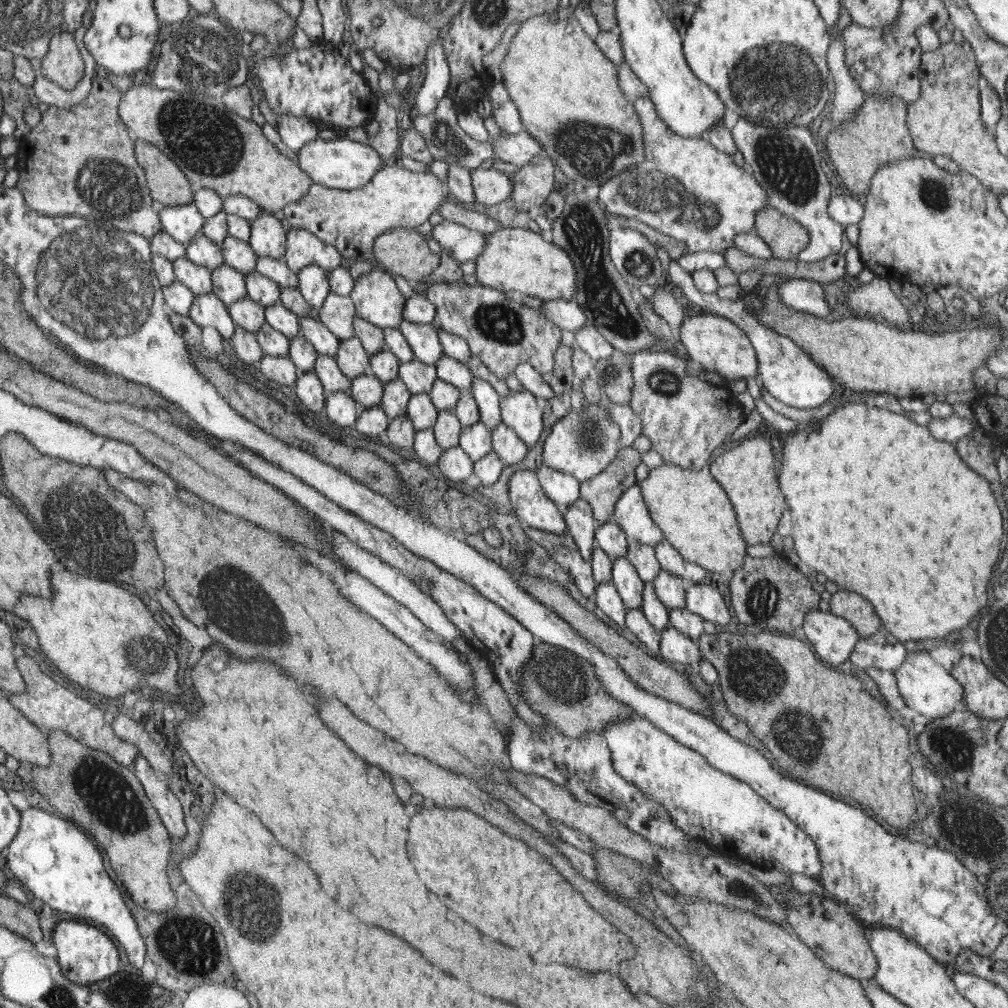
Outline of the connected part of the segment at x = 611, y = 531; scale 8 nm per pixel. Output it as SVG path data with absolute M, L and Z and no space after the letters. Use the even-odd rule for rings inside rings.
M612 519L598 524L595 529L596 546L602 548L612 562L616 558L628 558L628 539L625 530Z

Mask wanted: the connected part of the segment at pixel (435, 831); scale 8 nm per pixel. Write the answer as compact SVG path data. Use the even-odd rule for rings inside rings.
M436 806L432 810L417 808L415 812L418 814L412 818L408 852L412 852L412 864L416 864L416 872L424 876L424 884L428 884L428 888L432 888L432 892L436 892L436 896L448 904L448 908L460 912L460 916L464 916L464 920L474 924L480 932L490 938L504 940L512 948L528 948L536 962L562 962L566 966L580 966L590 972L608 970L616 974L622 960L634 959L637 951L634 940L616 929L606 918L602 918L596 910L592 910L582 894L576 892L572 884L568 884L556 872L556 868L530 845L508 836L496 825L486 822L466 808Z

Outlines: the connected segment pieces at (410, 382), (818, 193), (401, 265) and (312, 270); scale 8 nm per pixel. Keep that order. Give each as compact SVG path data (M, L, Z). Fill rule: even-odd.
M415 357L408 362L399 361L398 377L411 394L430 392L434 380L437 379L436 367L431 364L420 362Z
M738 119L731 136L744 157L745 164L765 188L768 204L784 216L792 217L810 233L810 244L797 258L814 262L842 252L847 244L845 226L828 215L831 198L830 180L822 170L823 155L813 127L775 128L756 126L748 119Z
M408 227L380 235L368 255L376 265L403 276L410 284L422 281L440 266L440 256L428 248L424 235Z
M311 264L310 267L304 267L302 271L297 272L297 277L297 289L310 306L319 309L331 291L329 272L321 266Z

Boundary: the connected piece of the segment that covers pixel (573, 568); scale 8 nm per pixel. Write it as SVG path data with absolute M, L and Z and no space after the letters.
M531 527L526 530L526 533L534 542L543 546L552 560L574 579L586 598L594 599L597 584L593 578L591 562L584 560L570 534L556 534Z

